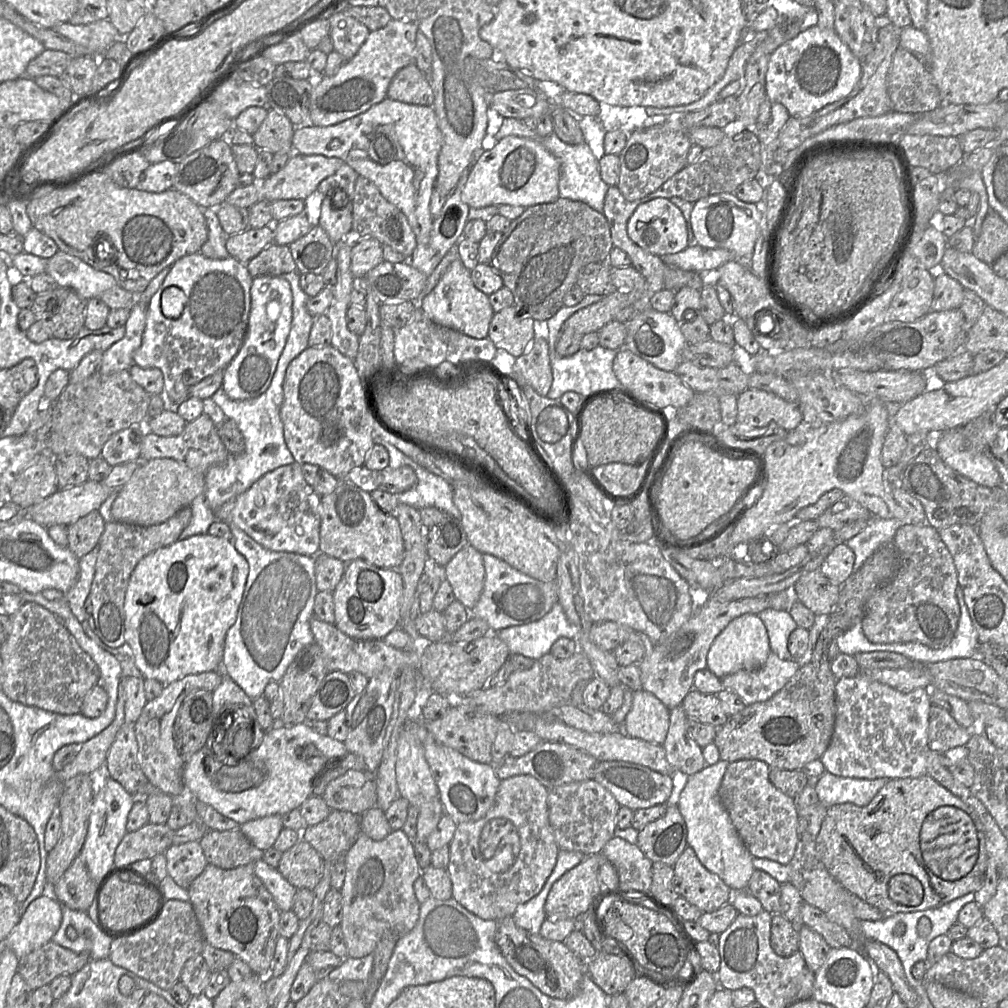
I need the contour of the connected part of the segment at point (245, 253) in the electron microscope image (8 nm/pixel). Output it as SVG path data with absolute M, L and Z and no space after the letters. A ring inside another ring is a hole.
M267 225L262 228L247 228L243 232L228 236L226 249L231 257L246 264L272 243L273 227Z

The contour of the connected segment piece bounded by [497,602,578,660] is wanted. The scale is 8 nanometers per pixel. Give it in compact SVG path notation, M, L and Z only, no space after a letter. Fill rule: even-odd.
M556 602L541 619L501 629L497 636L508 646L511 654L538 660L550 653L551 646L558 638L576 639L578 627L568 621L563 607Z

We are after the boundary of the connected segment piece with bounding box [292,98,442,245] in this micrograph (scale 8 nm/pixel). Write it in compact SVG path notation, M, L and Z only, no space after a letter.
M385 98L366 112L335 125L296 127L292 145L294 153L343 160L360 176L373 182L383 197L403 212L416 235L417 244L428 244L433 227L430 201L439 174L438 157L442 148L442 134L433 106L414 105Z

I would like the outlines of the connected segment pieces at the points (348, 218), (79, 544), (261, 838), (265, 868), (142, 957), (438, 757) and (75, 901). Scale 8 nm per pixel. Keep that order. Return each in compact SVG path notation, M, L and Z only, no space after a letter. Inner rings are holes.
M324 196L321 205L319 225L326 231L333 243L339 242L343 237L350 237L353 222L353 198L348 198L347 204L341 208L333 208L331 198Z
M92 511L68 525L68 549L77 558L82 558L100 542L105 525L99 511Z
M269 815L249 820L240 824L238 829L255 848L265 851L274 845L280 831L283 829L283 815Z
M263 859L254 861L253 870L271 894L280 911L292 910L294 896L297 888L288 882L278 871Z
M168 899L156 923L135 935L112 940L108 959L114 965L125 968L156 986L169 991L179 982L185 963L191 957L201 954L204 943L205 939L191 903L189 901Z
M411 720L411 721L418 721L418 738L423 745L425 758L426 758L427 763L432 772L432 775L436 782L437 788L439 790L439 800L443 805L444 815L450 816L455 821L455 823L475 821L475 820L478 820L478 819L484 817L488 813L488 811L492 808L492 806L494 805L495 797L496 797L496 794L497 794L497 791L498 791L498 788L499 788L499 785L501 782L501 780L498 778L498 776L495 773L494 766L492 764L483 764L483 763L473 761L473 760L469 759L468 757L464 756L463 754L461 754L460 752L458 752L457 750L436 742L434 740L434 738L428 733L428 731L425 727L425 722L423 722L422 720Z
M79 854L60 879L52 885L51 891L60 904L86 912L94 900L98 901L96 884Z

